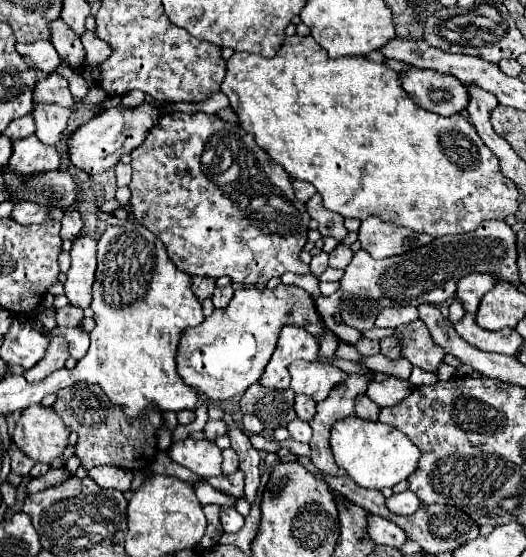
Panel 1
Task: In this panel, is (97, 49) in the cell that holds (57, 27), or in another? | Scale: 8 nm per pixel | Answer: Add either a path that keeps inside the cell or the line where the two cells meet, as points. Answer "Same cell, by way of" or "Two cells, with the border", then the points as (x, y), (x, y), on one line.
Two cells, with the border (80, 35), (81, 42), (83, 43), (83, 48), (85, 49), (85, 68)

